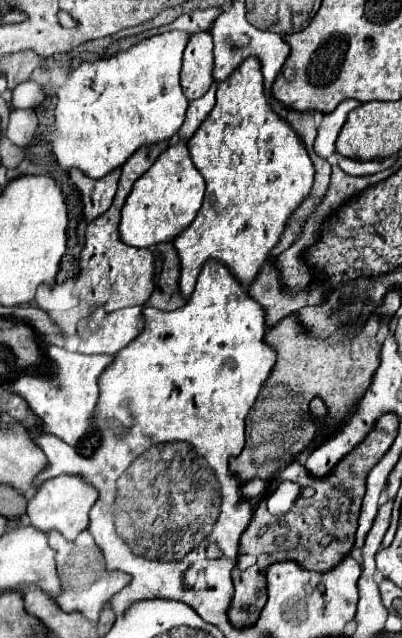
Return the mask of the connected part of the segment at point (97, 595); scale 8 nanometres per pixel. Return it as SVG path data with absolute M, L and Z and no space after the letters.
M49 531L49 545L57 551L57 573L63 585L63 595L57 597L57 605L67 613L81 613L89 621L97 621L99 613L109 605L109 597L113 597L119 589L123 589L131 577L125 573L113 573L105 569L103 553L95 545L89 531L79 533L75 541L67 541L57 531Z

